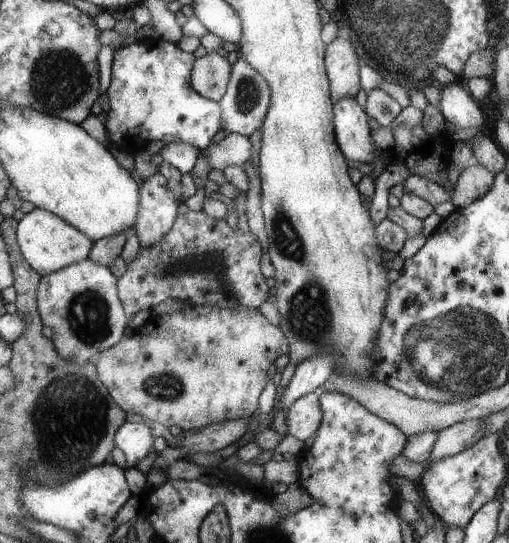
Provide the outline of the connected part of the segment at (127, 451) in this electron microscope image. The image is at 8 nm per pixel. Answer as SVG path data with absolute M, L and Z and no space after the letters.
M126 420L121 424L115 434L115 444L125 454L125 462L127 462L125 468L135 468L137 462L141 462L151 452L154 440L149 425L145 423Z

